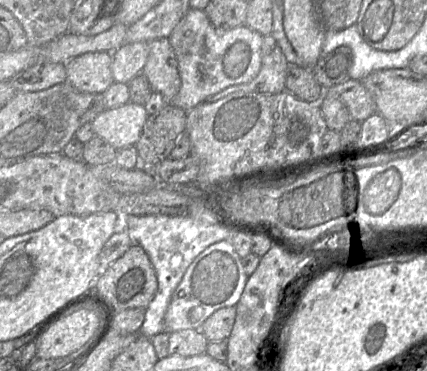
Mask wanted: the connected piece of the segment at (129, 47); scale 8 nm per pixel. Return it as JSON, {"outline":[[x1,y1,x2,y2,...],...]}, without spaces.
{"outline":[[150,42,128,43,112,53,112,75,114,82,128,84,142,73,149,55]]}

